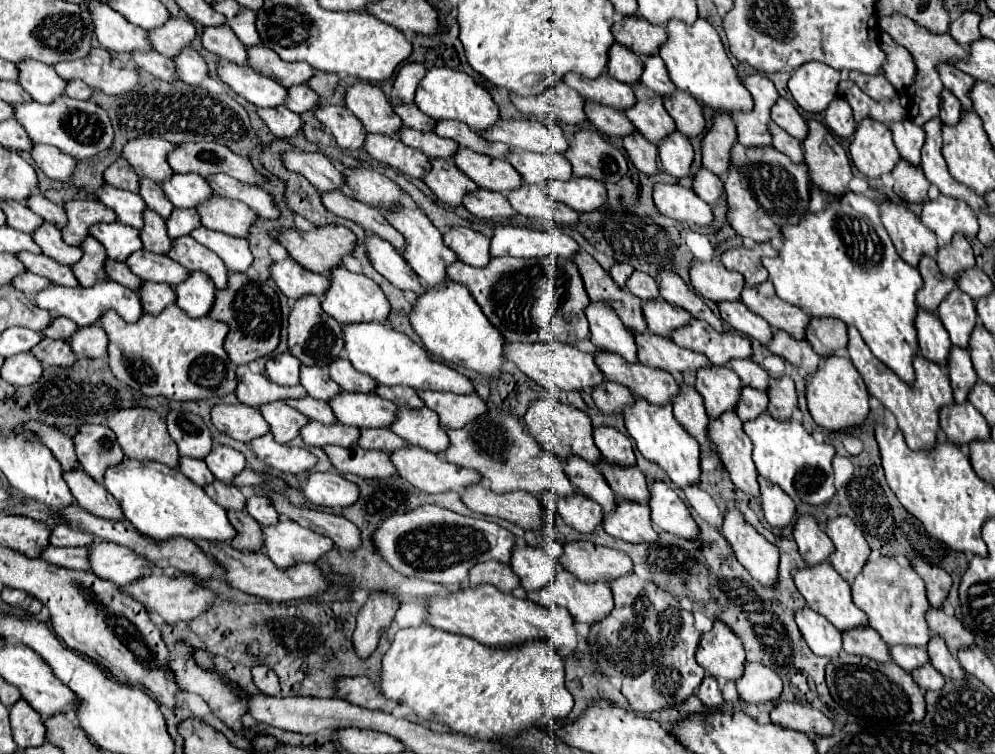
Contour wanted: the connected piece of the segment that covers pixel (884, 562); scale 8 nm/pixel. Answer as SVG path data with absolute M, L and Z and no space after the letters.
M878 558L876 562L866 562L864 570L856 580L852 582L852 600L854 604L868 614L868 624L878 630L878 634L884 638L886 644L896 646L926 646L930 642L930 630L926 626L926 612L930 608L930 602L926 598L926 586L924 580L918 578L918 574L912 568L902 568L894 558Z

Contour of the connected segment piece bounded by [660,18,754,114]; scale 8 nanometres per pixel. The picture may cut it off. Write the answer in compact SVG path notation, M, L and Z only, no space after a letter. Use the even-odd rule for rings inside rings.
M698 18L692 26L686 26L680 20L670 20L666 26L666 34L668 38L660 48L660 58L664 60L676 88L688 92L700 104L712 108L714 112L736 114L752 110L752 94L746 90L732 62L728 60L718 32L706 20Z

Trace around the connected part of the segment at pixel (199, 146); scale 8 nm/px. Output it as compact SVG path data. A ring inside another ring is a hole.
M186 142L176 146L176 150L168 156L168 164L172 166L174 172L180 174L198 174L202 178L208 178L212 174L224 172L230 174L232 178L238 178L240 182L246 184L266 184L268 180L252 166L248 156L234 154L222 144L214 142Z

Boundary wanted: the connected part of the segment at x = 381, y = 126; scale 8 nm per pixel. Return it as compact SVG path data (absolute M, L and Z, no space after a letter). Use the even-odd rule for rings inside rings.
M362 82L350 86L346 92L346 108L354 112L368 134L398 136L402 128L400 116L378 86Z

